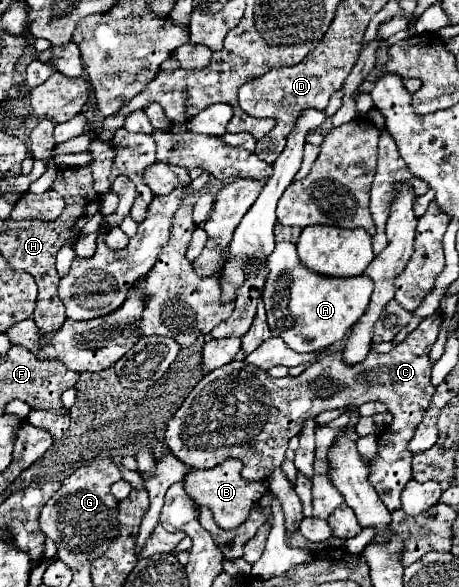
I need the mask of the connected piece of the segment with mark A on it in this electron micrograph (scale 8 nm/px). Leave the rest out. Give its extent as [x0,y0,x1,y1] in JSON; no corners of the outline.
[262,242,372,352]

